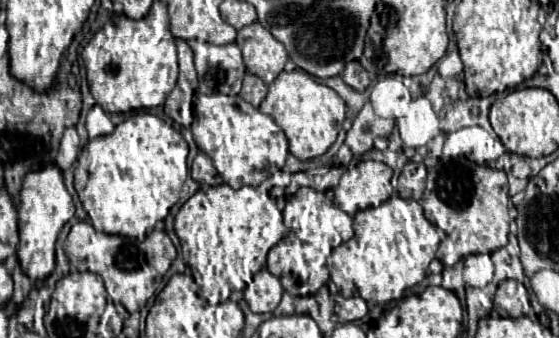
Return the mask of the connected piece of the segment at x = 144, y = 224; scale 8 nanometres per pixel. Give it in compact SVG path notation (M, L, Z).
M141 111L119 123L111 135L89 139L75 165L75 191L91 219L91 225L97 231L142 242L147 233L153 231L155 223L165 219L169 209L179 201L179 193L187 175L187 143L181 133L157 115Z

